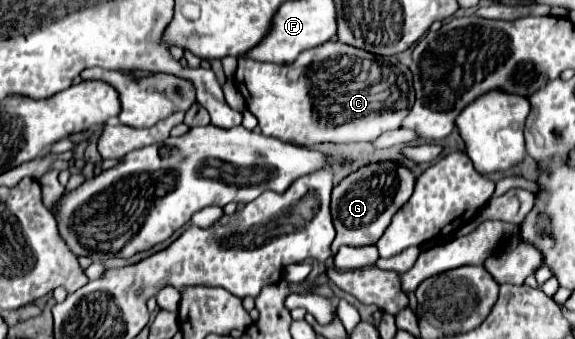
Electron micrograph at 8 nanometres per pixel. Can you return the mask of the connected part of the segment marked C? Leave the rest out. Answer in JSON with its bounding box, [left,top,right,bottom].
[235,41,413,147]

